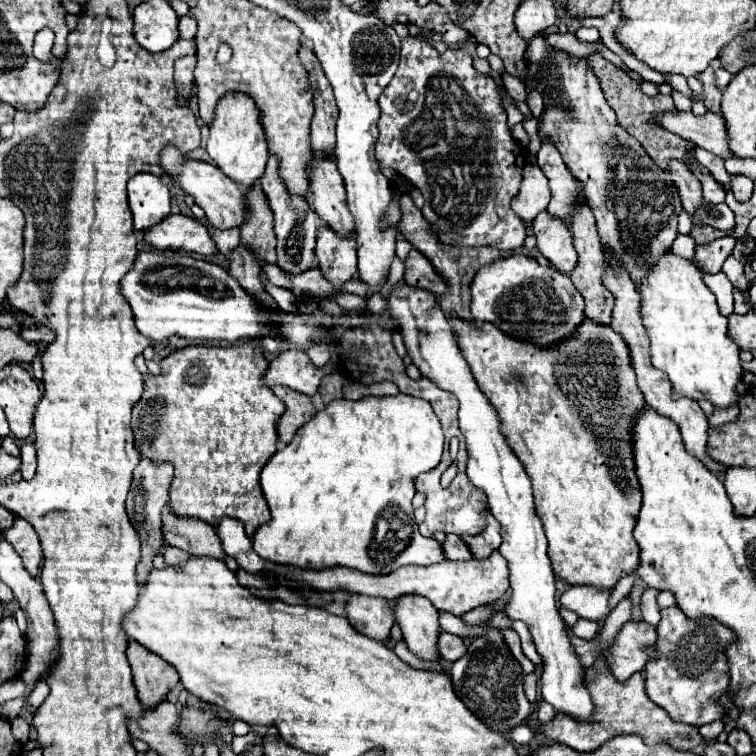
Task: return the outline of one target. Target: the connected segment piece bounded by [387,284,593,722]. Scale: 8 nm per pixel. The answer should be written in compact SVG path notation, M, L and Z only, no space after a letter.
M395 286L391 288L391 296L387 300L387 308L393 320L401 326L403 340L413 364L421 370L423 376L431 378L443 390L453 392L459 398L459 428L467 438L469 462L467 476L477 486L483 488L489 498L489 510L501 524L503 544L499 552L509 564L509 582L511 582L511 598L499 610L511 620L523 620L535 640L537 652L543 656L543 672L541 672L541 696L559 712L565 712L579 722L591 722L593 702L583 682L583 666L575 656L569 636L565 634L565 624L559 618L559 608L555 604L555 572L551 568L547 556L547 538L539 516L535 514L531 480L523 470L517 456L507 446L501 430L499 418L485 398L479 392L475 378L469 370L467 360L455 342L451 332L451 324L447 316L443 316L437 306L435 294L427 290L415 290L411 286Z

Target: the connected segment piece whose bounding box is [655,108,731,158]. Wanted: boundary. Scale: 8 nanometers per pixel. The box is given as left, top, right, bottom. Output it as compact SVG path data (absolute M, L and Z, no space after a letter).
M677 108L663 112L655 118L663 130L673 132L681 136L683 140L709 150L711 154L717 154L721 158L731 158L731 152L727 150L727 138L725 138L725 126L721 114L703 114L695 116L693 112L679 112Z

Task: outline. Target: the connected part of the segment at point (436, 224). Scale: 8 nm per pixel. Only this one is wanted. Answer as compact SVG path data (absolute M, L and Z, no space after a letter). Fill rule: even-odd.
M405 38L401 46L401 58L399 58L399 68L395 72L395 78L389 82L385 92L379 96L379 108L381 108L381 118L379 118L379 142L375 146L375 158L381 166L389 166L401 176L405 176L421 194L425 194L425 206L423 206L423 216L431 224L433 232L439 236L443 244L457 244L457 246L491 246L497 250L515 250L523 246L525 240L525 224L523 220L511 210L511 198L519 192L519 184L523 178L523 168L527 166L527 156L525 148L517 146L515 140L511 138L509 126L507 126L507 114L501 104L501 96L497 92L497 84L491 76L479 74L473 64L471 56L461 52L461 50L447 50L443 56L429 44L417 40L417 38ZM453 126L459 132L459 138L453 138Z

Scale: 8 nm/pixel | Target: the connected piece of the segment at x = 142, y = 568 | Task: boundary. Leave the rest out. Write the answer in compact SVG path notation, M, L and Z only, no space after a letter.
M141 458L139 466L133 470L133 484L127 494L127 514L133 524L133 528L139 532L141 538L141 560L137 564L137 580L143 584L147 580L147 574L153 570L153 556L163 550L163 534L161 534L161 508L169 500L169 484L173 478L173 466L169 462L155 464L149 458Z

